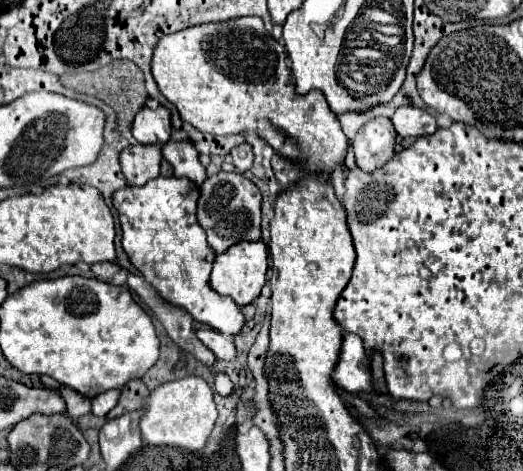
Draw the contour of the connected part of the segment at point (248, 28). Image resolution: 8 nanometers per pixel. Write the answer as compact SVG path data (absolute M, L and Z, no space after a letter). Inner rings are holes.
M238 17L238 19L230 19L230 21L202 23L202 25L192 25L192 27L186 27L182 31L176 31L172 35L164 35L158 41L158 45L154 47L150 67L152 67L152 77L154 77L160 93L178 109L180 119L186 121L186 123L190 123L198 131L204 131L204 133L210 133L210 135L234 135L234 133L242 133L242 131L252 131L260 139L264 139L276 153L280 153L282 157L286 157L286 159L290 159L290 161L306 167L308 173L324 173L324 175L328 175L328 173L332 173L336 169L336 165L342 165L342 161L346 157L348 139L346 139L346 135L340 129L338 117L328 107L326 97L320 91L312 91L312 93L306 93L306 95L296 93L296 85L292 81L292 69L290 69L290 61L288 61L286 49L264 29L264 21L260 17Z

